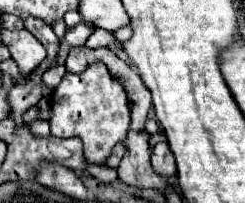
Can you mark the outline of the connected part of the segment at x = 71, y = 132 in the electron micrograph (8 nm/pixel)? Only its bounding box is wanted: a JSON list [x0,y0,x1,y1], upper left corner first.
[50,63,130,165]

